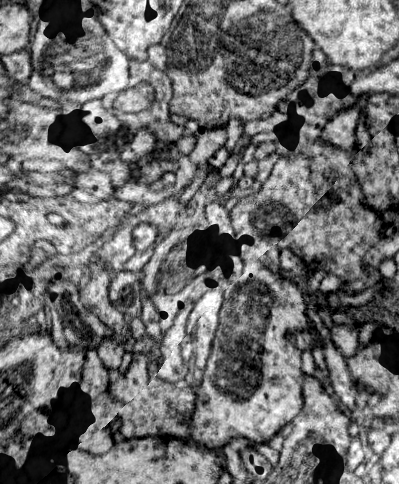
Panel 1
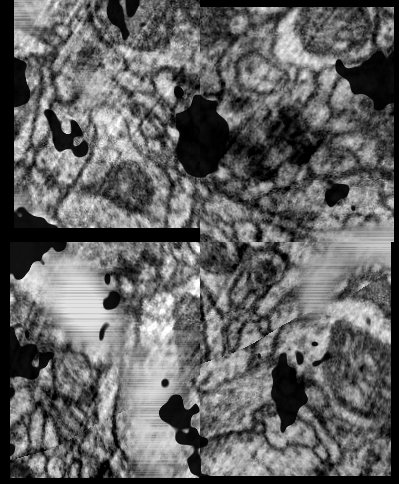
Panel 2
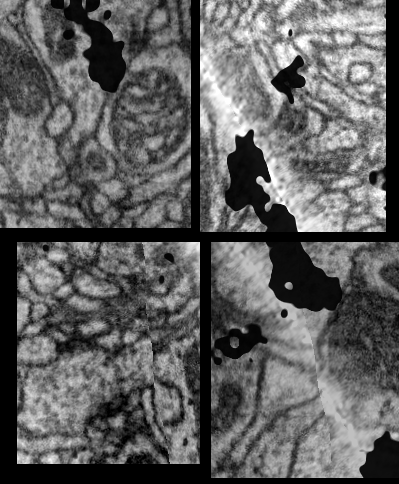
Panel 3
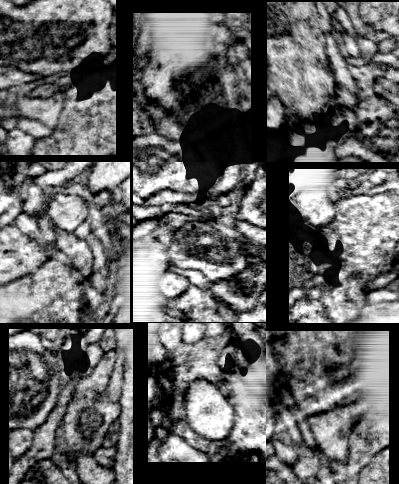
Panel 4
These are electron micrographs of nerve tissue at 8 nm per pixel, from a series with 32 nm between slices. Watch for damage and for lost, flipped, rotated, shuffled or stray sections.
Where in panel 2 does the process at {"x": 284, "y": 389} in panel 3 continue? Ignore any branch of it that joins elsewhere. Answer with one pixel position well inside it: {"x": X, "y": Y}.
{"x": 65, "y": 91}

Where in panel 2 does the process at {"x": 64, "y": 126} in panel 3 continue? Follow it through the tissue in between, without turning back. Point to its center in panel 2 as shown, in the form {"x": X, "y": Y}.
{"x": 237, "y": 25}

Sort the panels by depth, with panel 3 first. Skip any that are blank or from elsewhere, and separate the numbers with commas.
3, 4, 1, 2

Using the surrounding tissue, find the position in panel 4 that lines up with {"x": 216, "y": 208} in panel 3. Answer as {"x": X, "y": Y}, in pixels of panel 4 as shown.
{"x": 49, "y": 65}

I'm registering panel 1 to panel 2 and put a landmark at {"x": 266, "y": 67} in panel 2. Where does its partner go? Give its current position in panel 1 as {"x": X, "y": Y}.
{"x": 131, "y": 93}

